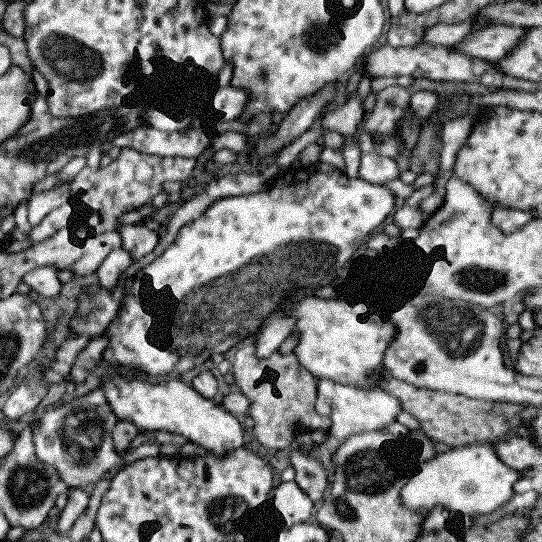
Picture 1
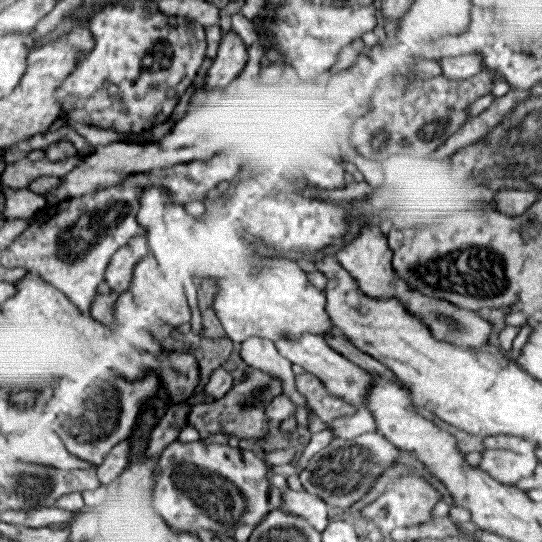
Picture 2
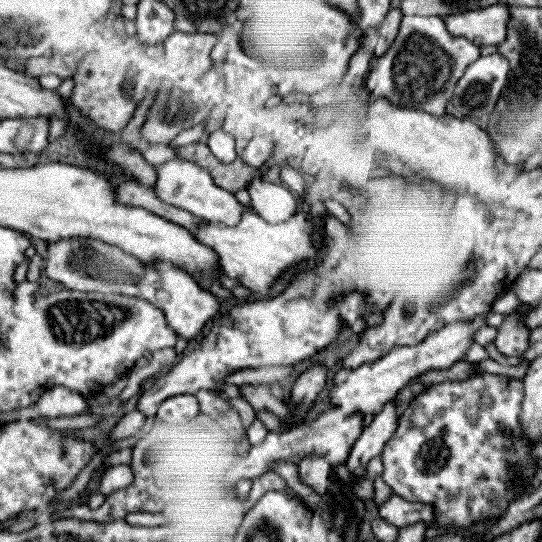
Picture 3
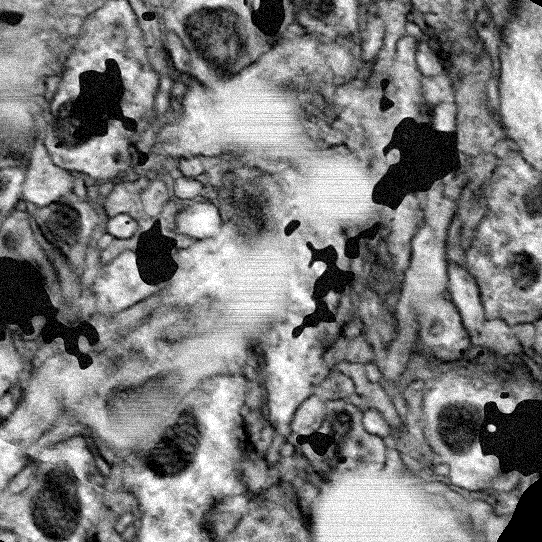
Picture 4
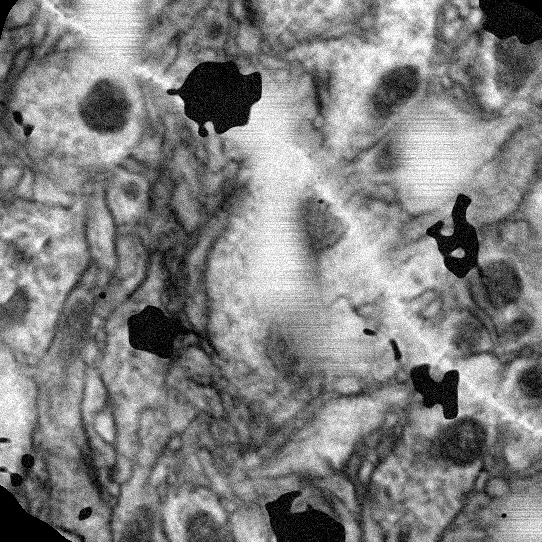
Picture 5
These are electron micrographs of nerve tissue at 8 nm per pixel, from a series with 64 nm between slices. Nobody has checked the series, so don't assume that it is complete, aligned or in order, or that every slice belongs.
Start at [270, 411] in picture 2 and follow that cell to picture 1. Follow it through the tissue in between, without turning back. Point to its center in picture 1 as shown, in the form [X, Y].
[236, 403]

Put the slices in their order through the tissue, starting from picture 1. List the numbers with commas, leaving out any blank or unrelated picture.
1, 5, 4, 3, 2

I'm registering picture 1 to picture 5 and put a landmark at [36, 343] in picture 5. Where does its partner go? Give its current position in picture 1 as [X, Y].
[69, 105]

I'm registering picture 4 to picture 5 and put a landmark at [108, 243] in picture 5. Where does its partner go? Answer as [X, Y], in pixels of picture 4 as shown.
[452, 272]

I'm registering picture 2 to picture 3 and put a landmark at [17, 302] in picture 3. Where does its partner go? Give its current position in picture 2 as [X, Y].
[535, 303]

